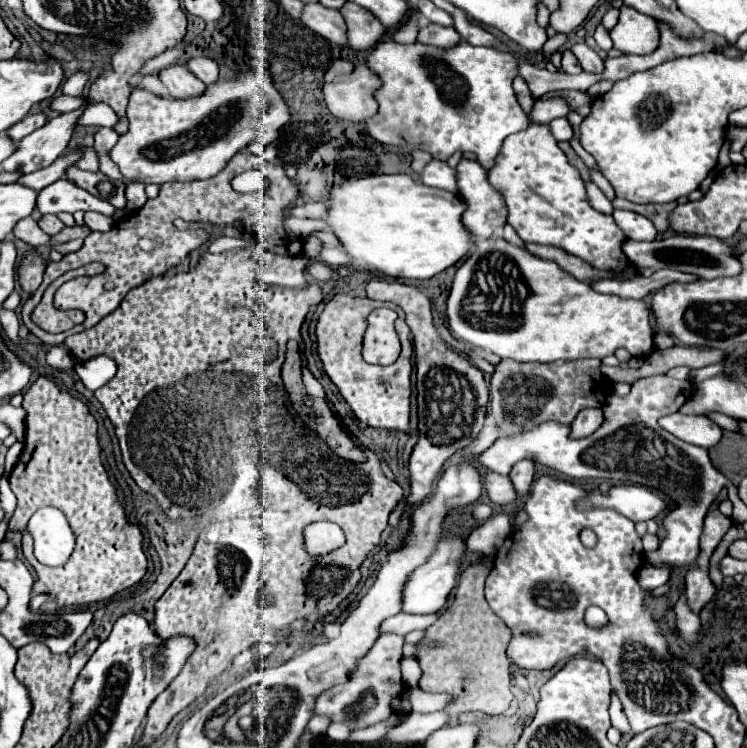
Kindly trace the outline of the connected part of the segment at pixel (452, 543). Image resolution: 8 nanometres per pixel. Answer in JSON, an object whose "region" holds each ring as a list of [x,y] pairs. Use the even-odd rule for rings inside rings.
{"region":[[[451,534],[449,538],[445,538],[437,546],[437,550],[429,556],[429,560],[425,564],[421,564],[419,568],[415,568],[415,572],[407,578],[405,588],[403,588],[401,612],[407,612],[407,614],[433,614],[437,610],[443,610],[445,602],[449,598],[449,592],[455,586],[461,556],[463,556],[463,542],[461,542],[459,536]]]}

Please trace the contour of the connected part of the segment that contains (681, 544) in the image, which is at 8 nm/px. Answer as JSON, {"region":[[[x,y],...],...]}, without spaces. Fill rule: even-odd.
{"region":[[[669,376],[639,378],[631,384],[629,396],[607,398],[605,422],[591,436],[571,440],[567,434],[569,426],[547,422],[539,426],[539,430],[521,432],[511,438],[497,438],[495,444],[479,456],[479,462],[497,474],[509,474],[517,462],[531,460],[569,478],[627,480],[657,488],[673,502],[675,510],[671,510],[663,520],[667,534],[661,546],[647,554],[647,560],[655,566],[691,568],[699,556],[699,532],[703,530],[703,518],[719,490],[729,484],[729,480],[713,468],[705,448],[681,442],[657,424],[657,418],[675,412],[687,400],[685,394],[691,394],[689,380],[675,380]]]}

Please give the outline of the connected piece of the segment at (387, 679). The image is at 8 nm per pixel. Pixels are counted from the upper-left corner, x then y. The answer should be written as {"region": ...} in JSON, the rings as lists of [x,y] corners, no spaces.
{"region":[[[385,634],[383,638],[379,638],[373,644],[373,648],[363,658],[357,660],[357,666],[349,674],[347,682],[331,686],[317,698],[315,714],[329,716],[333,722],[345,722],[351,730],[367,728],[389,720],[395,714],[393,700],[403,692],[403,682],[399,674],[399,660],[403,656],[401,648],[403,638],[397,638],[393,634]]]}

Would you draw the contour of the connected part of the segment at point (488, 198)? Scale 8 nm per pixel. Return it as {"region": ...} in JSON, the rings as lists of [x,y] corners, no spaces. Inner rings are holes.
{"region":[[[463,158],[459,162],[459,166],[457,166],[457,190],[455,190],[455,194],[465,204],[465,212],[461,216],[461,222],[463,222],[465,230],[473,238],[489,238],[497,226],[505,224],[507,206],[505,206],[503,198],[495,192],[495,188],[489,186],[489,182],[487,182],[487,170],[481,168],[477,160],[465,160]]]}

